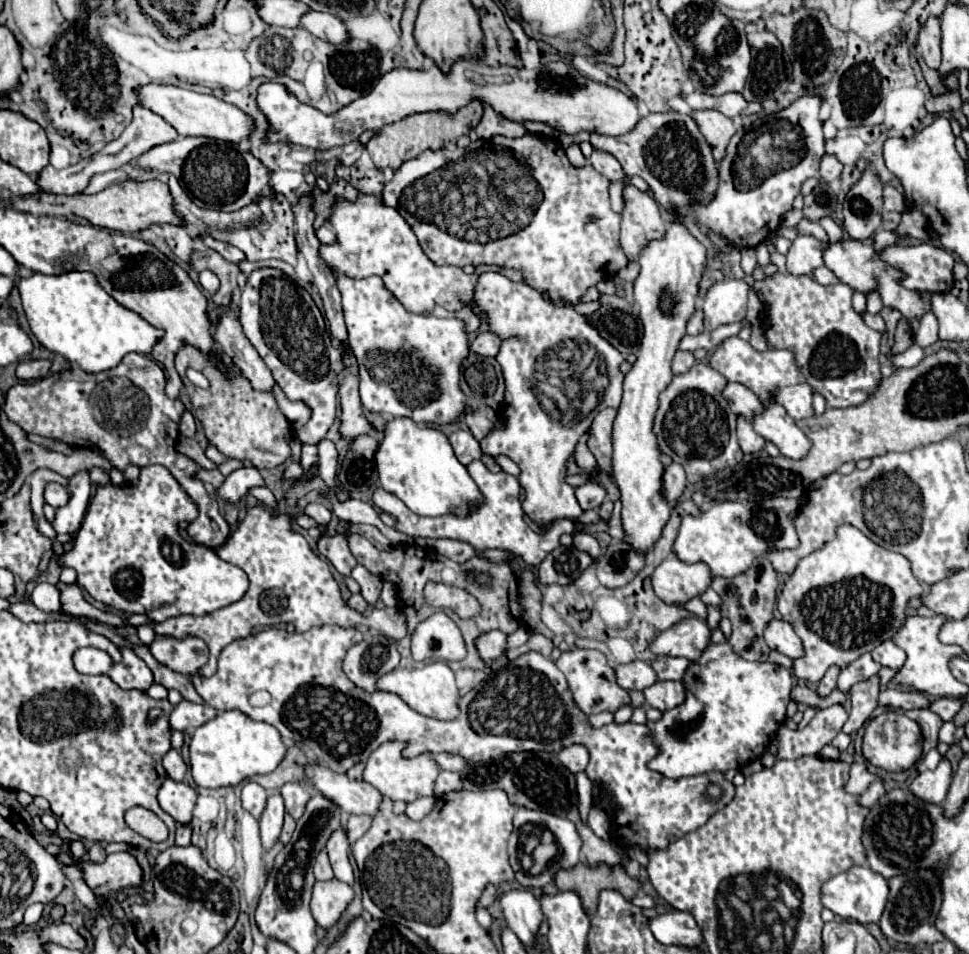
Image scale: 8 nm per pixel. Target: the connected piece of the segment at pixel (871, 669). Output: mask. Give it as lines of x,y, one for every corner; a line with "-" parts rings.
863,653
863,657
851,661
851,665
847,665
841,673
839,673
839,681
837,681
837,687
847,693
851,685
855,685
857,681
863,681
863,679
869,679
873,677
877,671
879,671
881,665
875,665
871,653

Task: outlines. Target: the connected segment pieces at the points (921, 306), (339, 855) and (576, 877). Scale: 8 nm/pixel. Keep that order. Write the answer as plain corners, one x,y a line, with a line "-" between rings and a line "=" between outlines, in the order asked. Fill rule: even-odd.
843,239
837,243
827,243
827,249
823,249
823,261
825,265
839,277
841,283
851,285
855,291
859,293
869,293
873,289
879,289
883,305
887,307
895,307
903,313
903,317
921,317
925,311
931,309
931,303
923,301
919,297
917,291
909,291
905,287
901,287
897,281
903,277
899,271
887,267
881,257
873,251
871,245
865,245
863,241
855,241
855,239
=
341,827
335,833
331,833
327,841
327,853
331,859
331,867
335,871
335,877
339,881
345,881
353,885
353,867
349,861
351,855
351,843
347,841
347,831
=
579,863
579,865
573,865
571,869
561,869
555,875
555,883
563,891
567,889
577,891
587,915
595,913
601,889
617,889
627,899
633,899
641,887
641,883
635,877
627,875
621,863
613,867
609,865
591,867
587,863

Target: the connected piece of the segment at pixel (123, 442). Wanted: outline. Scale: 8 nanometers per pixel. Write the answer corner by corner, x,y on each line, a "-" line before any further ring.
129,353
115,369
103,373
83,373
83,369
71,367
51,373
41,381
21,381
7,391
5,399
7,417
27,433
51,437
71,447
87,447
93,451
99,447
103,457
119,471
129,463
139,467
159,463
167,467
191,499
197,499
199,517
187,529
191,539
217,549
227,541
231,529
203,483
193,479
197,465
175,449
183,411
183,403
169,399
165,393
165,375
159,363
141,353

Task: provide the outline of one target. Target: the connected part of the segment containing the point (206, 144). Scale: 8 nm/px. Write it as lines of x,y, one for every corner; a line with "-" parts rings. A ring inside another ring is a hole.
177,137
175,141
155,145
145,151
141,157
137,157
137,167
173,173
193,203
205,209
237,211
243,205
249,205
257,195
267,195
273,199
269,171
263,167
263,163
249,151
241,151
227,141
215,141
209,137

